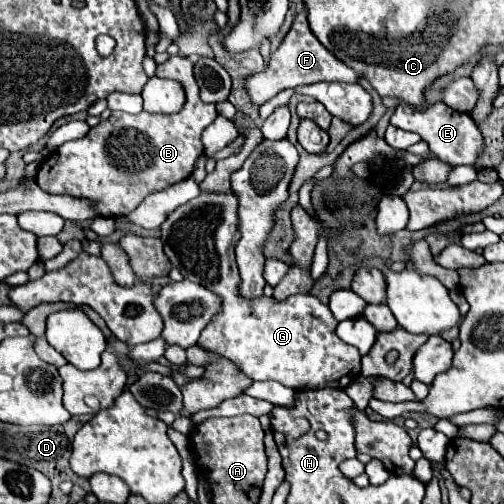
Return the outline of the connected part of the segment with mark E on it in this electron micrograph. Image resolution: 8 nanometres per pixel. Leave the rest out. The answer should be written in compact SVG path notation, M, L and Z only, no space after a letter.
M401 103L391 117L391 125L399 127L399 129L415 131L417 135L421 135L421 139L427 141L431 153L435 153L435 157L447 165L469 165L471 167L477 163L477 159L481 157L481 153L485 149L485 139L483 139L479 127L475 127L475 123L471 123L471 115L459 113L451 107L447 107L445 103L435 103L425 109L413 109L407 103Z

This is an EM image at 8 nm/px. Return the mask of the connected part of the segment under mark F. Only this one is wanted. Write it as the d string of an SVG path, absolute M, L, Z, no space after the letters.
M301 11L295 15L295 21L289 29L289 33L285 35L285 39L281 41L281 45L277 47L277 51L271 53L269 63L265 65L265 69L261 73L253 73L245 79L245 91L251 99L251 103L255 107L261 107L263 103L267 103L269 99L273 99L279 91L289 89L289 87L297 87L297 85L309 85L309 83L319 83L319 81L347 81L347 83L355 83L359 79L359 75L349 69L345 63L337 61L337 57L333 57L321 43L319 39L313 35L309 23L307 23L307 11Z

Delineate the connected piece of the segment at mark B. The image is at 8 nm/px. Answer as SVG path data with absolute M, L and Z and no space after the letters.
M171 55L165 63L157 65L157 77L169 77L183 85L186 95L183 111L175 115L151 115L147 111L129 115L113 111L109 119L101 121L85 137L67 141L49 155L41 163L37 185L51 195L93 201L99 217L119 217L131 213L151 191L161 191L187 179L197 157L203 153L201 133L217 117L217 109L199 99L193 63L187 57Z

